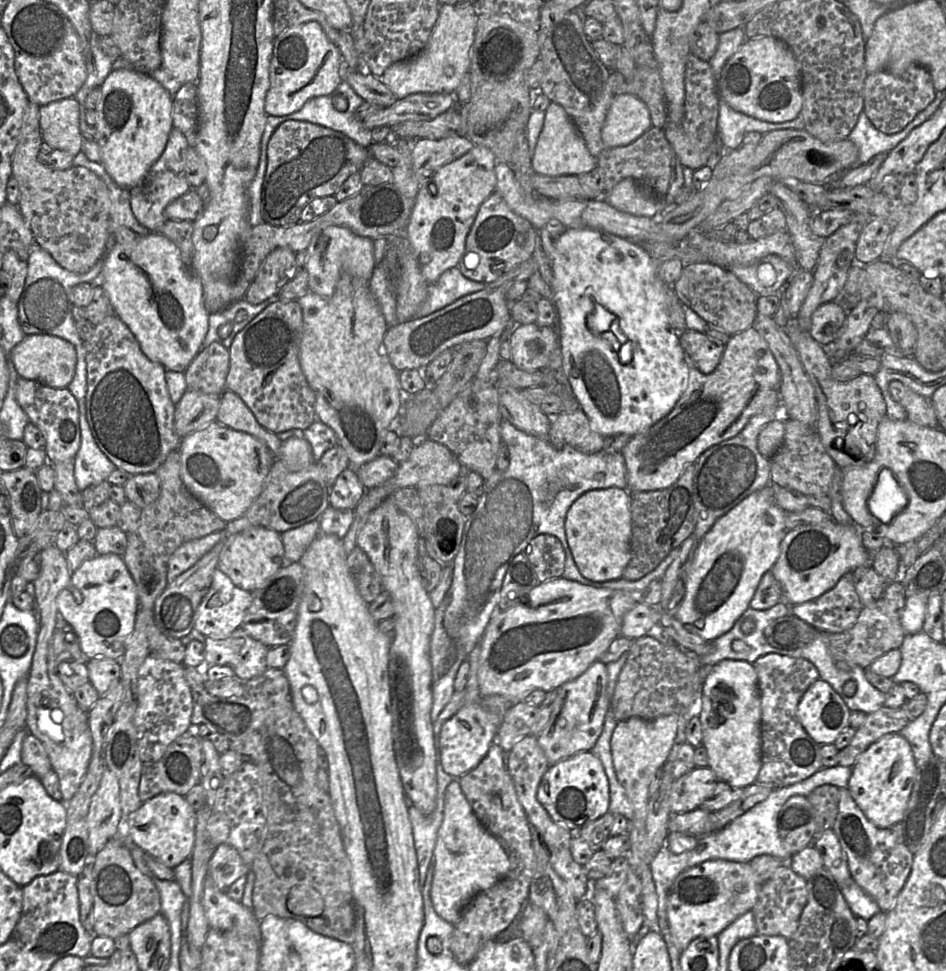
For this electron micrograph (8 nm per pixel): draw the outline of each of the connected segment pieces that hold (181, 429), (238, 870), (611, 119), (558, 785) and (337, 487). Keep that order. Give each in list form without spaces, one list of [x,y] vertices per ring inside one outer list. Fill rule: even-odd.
[[[187,390],[175,405],[174,428],[180,437],[217,421],[220,395]]]
[[[225,843],[217,846],[207,865],[207,877],[221,891],[226,891],[249,871],[250,867],[243,862],[237,850]]]
[[[632,94],[615,95],[601,130],[607,148],[627,146],[652,127],[647,105]]]
[[[585,751],[550,765],[536,796],[555,822],[575,833],[583,825],[608,812],[609,783],[602,762],[591,751]]]
[[[351,467],[337,477],[330,489],[330,505],[339,510],[354,510],[366,493],[357,474]]]

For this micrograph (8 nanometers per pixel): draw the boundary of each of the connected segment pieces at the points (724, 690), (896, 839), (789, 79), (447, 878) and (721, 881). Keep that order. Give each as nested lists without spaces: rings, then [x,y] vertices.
[[[725,659],[713,666],[703,683],[700,721],[708,767],[719,780],[746,788],[756,782],[761,768],[761,700],[752,663]]]
[[[842,788],[840,789],[839,811],[832,829],[840,842],[842,851],[846,854],[848,868],[854,881],[879,905],[882,911],[890,911],[895,906],[913,865],[913,854],[904,843],[901,822],[888,828],[876,826],[856,804],[849,789]]]
[[[773,36],[746,39],[723,66],[717,90],[734,110],[770,123],[795,119],[803,103],[798,62],[790,48]]]
[[[453,779],[445,790],[443,820],[433,850],[433,868],[431,901],[436,913],[452,925],[458,923],[464,907],[478,892],[492,887],[510,869],[507,852],[477,819],[457,779]]]
[[[708,860],[681,873],[669,889],[667,918],[673,942],[679,951],[685,950],[697,937],[717,936],[741,915],[751,911],[758,900],[758,878],[750,863],[728,860]]]

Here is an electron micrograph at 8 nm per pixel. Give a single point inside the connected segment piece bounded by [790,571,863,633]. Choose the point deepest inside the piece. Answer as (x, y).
(835, 611)

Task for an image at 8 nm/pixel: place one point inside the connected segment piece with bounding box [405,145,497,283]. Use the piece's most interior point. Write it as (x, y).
(446, 205)

